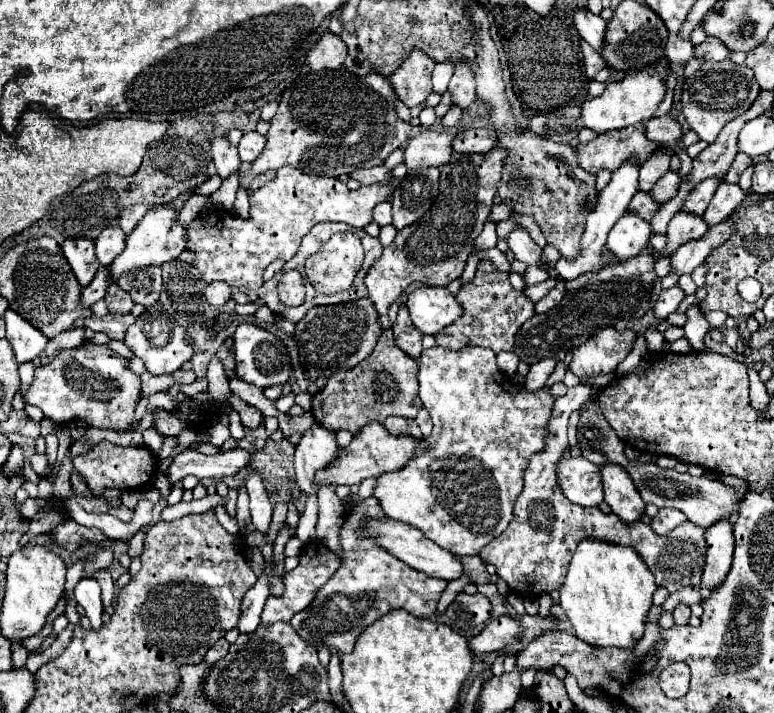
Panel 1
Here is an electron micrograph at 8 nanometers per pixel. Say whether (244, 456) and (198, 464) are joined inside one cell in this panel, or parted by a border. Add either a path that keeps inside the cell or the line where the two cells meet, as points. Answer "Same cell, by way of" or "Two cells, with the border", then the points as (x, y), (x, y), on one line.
Same cell, by way of (220, 461)

